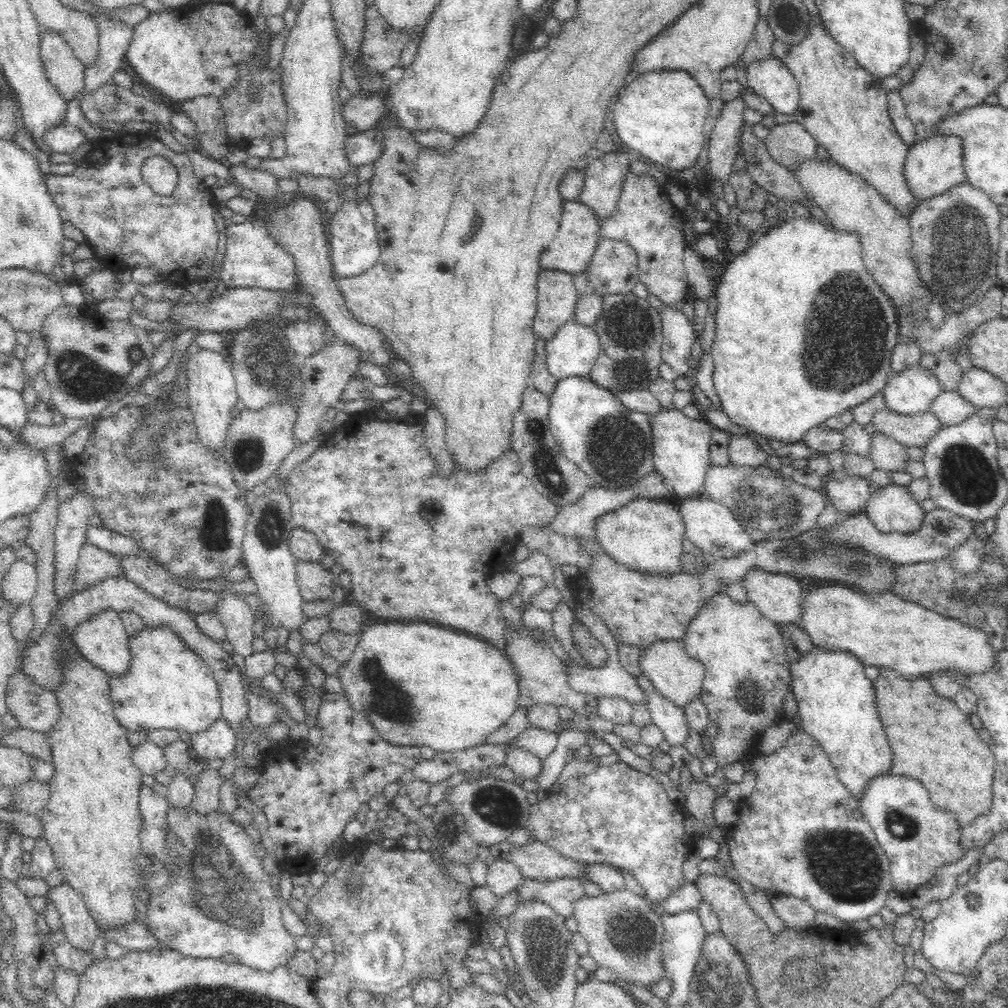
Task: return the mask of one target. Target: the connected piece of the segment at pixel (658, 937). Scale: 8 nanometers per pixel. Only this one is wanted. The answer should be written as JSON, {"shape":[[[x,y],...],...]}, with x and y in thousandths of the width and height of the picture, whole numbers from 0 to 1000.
{"shape":[[[623,882],[609,885],[597,885],[592,890],[577,889],[569,895],[569,907],[574,926],[581,932],[580,942],[594,959],[602,959],[612,965],[615,975],[627,975],[642,982],[649,980],[653,973],[659,970],[659,955],[657,955],[656,938],[659,933],[659,910],[646,902],[642,891],[635,890]]]}

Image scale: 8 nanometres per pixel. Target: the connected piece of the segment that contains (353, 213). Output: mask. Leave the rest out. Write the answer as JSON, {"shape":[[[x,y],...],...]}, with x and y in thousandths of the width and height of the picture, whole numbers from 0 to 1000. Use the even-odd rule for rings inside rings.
{"shape":[[[365,196],[342,199],[338,205],[328,214],[327,222],[327,246],[328,259],[333,275],[351,275],[356,271],[369,266],[378,252],[371,207]]]}

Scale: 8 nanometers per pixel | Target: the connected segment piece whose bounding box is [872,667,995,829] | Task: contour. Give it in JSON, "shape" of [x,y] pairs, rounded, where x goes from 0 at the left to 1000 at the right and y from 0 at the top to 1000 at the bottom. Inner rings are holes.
{"shape":[[[873,662],[871,673],[865,677],[869,691],[869,702],[877,720],[877,725],[887,752],[885,752],[885,768],[899,768],[917,778],[921,782],[925,798],[931,804],[943,806],[954,822],[962,817],[968,810],[978,808],[984,802],[984,779],[987,766],[987,750],[979,737],[970,729],[967,713],[954,706],[944,692],[935,692],[925,683],[921,672],[901,675],[895,669],[883,663]]]}

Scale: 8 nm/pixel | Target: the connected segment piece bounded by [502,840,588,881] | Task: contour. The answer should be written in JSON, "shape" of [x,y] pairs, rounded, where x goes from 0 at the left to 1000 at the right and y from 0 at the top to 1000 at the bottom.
{"shape":[[[531,833],[520,839],[509,838],[498,851],[510,856],[522,871],[572,871],[581,874],[577,861],[583,857],[560,850],[541,835]]]}

